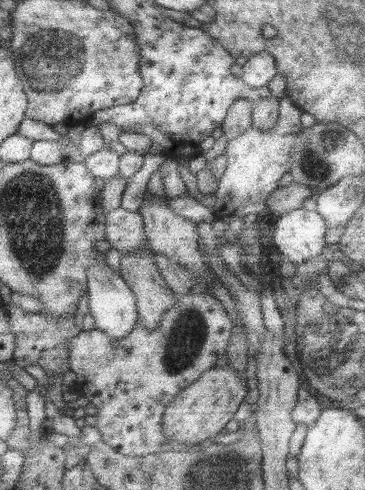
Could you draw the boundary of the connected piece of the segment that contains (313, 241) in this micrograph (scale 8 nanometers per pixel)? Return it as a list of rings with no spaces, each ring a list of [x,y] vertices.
[[[303,207],[273,217],[273,246],[295,267],[309,258],[322,255],[327,246],[324,241],[325,221],[316,211]]]

